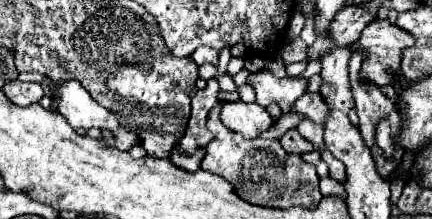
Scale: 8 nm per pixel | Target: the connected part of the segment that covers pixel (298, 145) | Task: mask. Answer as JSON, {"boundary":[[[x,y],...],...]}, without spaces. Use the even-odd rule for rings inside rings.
{"boundary":[[[292,128],[292,130],[288,130],[282,138],[280,138],[280,144],[282,144],[282,148],[284,150],[288,150],[288,152],[294,152],[294,154],[306,154],[306,152],[312,152],[314,148],[312,148],[312,144],[308,142],[308,140],[304,140],[300,134],[298,134],[298,130],[296,128]]]}

